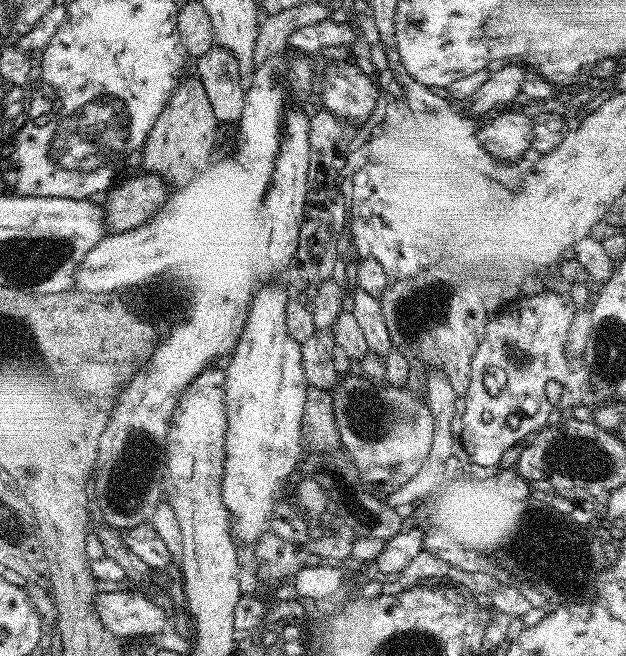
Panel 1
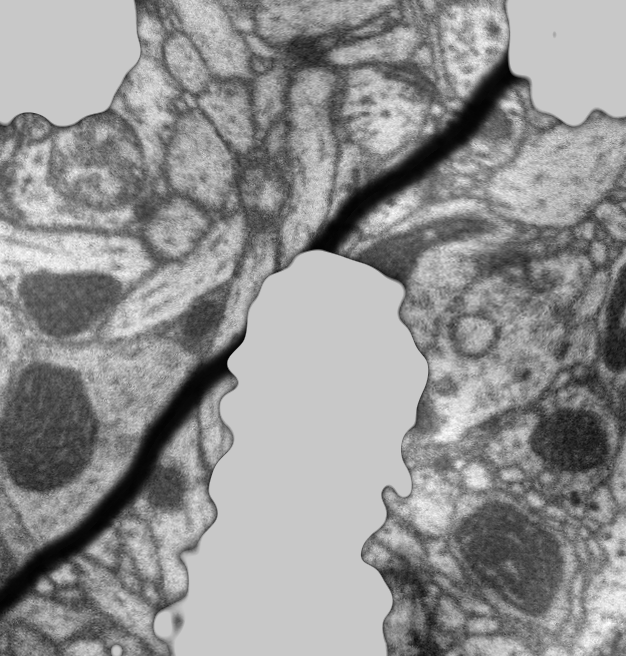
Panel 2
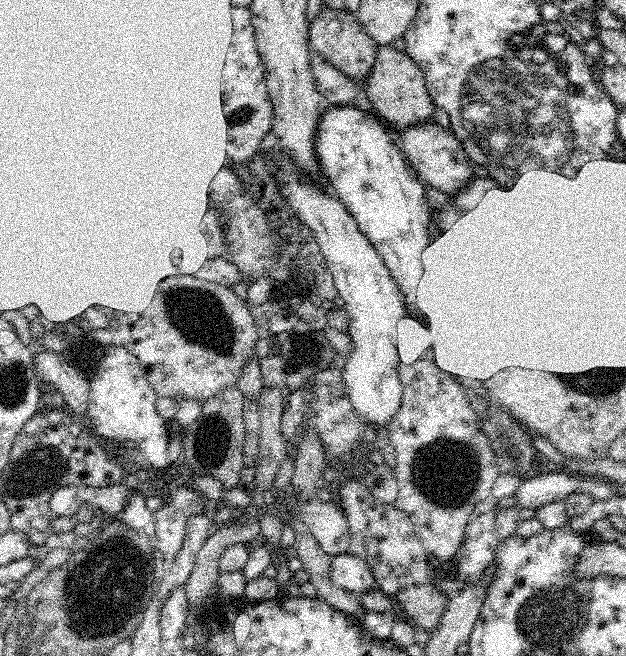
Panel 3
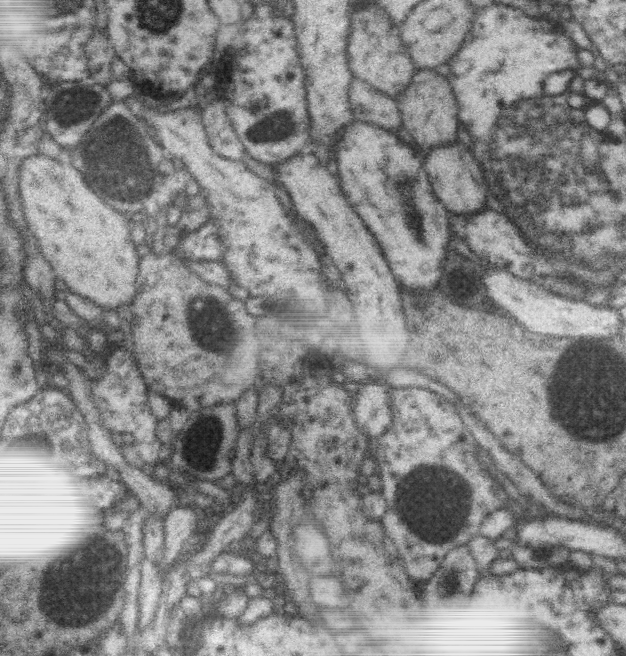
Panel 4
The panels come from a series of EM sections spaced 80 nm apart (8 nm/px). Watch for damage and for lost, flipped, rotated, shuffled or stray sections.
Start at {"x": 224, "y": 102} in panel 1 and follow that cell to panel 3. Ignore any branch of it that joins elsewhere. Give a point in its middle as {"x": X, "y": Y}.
{"x": 336, "y": 36}

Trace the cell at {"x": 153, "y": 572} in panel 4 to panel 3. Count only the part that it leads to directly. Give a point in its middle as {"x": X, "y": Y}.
{"x": 173, "y": 613}

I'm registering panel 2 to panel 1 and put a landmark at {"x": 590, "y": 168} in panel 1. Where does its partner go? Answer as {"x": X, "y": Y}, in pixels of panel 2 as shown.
{"x": 592, "y": 143}

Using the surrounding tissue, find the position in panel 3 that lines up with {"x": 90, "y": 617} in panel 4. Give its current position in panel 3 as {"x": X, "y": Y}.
{"x": 118, "y": 627}

